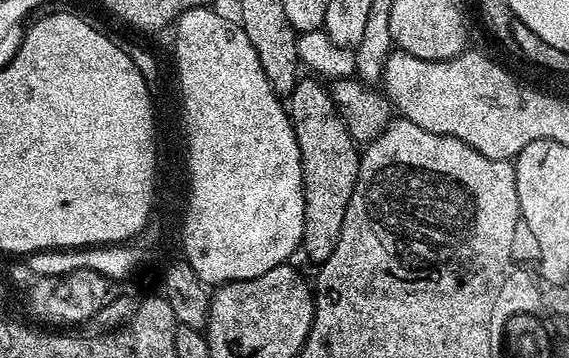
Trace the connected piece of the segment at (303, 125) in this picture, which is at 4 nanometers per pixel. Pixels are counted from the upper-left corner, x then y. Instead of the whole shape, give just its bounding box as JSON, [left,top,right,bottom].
[286,78,361,265]

